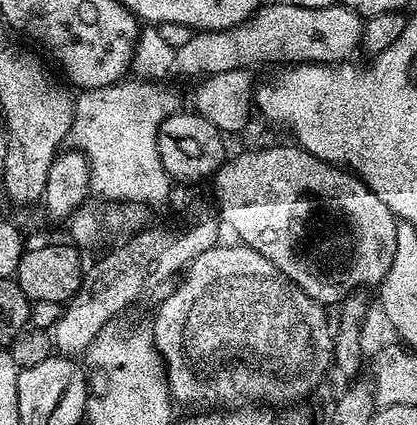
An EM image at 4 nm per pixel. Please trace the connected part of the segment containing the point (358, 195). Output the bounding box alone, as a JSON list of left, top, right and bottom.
[211,145,398,305]

